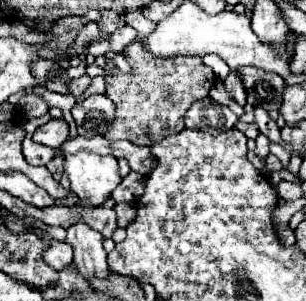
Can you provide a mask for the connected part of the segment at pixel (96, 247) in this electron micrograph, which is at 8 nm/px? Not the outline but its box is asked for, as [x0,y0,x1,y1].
[65,221,107,277]

